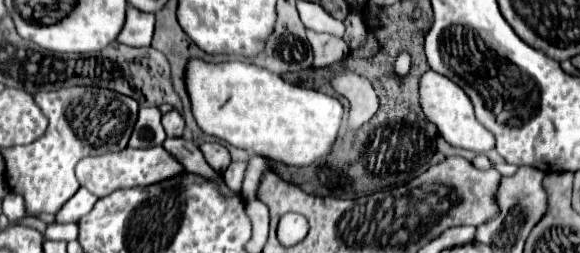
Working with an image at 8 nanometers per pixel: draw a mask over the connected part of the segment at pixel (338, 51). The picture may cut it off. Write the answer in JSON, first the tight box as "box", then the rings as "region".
{"box":[306,30,350,68],"region":[[[306,30],[306,38],[314,52],[314,68],[324,68],[324,66],[336,64],[342,58],[346,58],[350,52],[350,48],[344,44],[344,40],[332,36],[332,34],[318,34],[312,30]]]}

